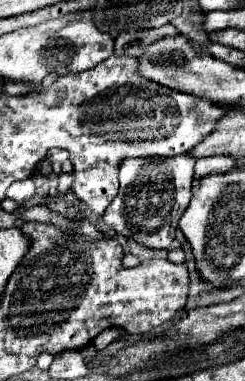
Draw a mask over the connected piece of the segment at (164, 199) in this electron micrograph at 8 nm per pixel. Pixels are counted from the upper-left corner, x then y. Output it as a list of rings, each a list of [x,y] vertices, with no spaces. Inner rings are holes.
[[[178,154],[168,160],[156,160],[160,156],[124,158],[120,164],[120,192],[104,212],[104,222],[118,228],[118,234],[132,238],[148,248],[170,248],[178,220],[190,202],[190,190],[194,180],[194,158],[190,154]]]

